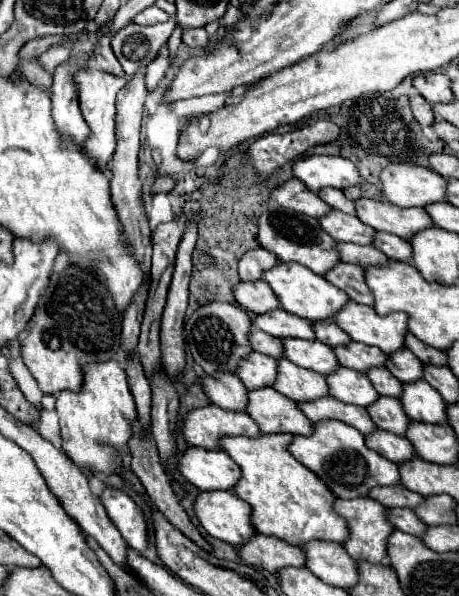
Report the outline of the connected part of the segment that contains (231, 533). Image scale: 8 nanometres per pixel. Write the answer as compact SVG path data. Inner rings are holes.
M201 491L193 511L203 529L215 539L241 545L253 535L253 525L249 523L251 509L233 491Z

